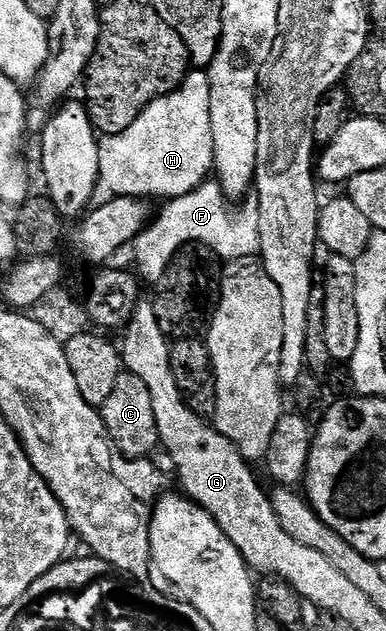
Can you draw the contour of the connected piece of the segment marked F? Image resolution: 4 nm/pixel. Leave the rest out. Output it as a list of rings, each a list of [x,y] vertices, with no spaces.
[[[206,181],[193,192],[172,198],[166,205],[168,206],[160,215],[158,212],[154,221],[131,245],[137,265],[136,272],[145,283],[147,281],[149,285],[158,284],[168,269],[168,263],[178,256],[183,245],[207,245],[224,263],[251,259],[258,254],[259,211],[254,200],[244,200],[243,209],[237,210],[234,217],[227,206],[230,205],[228,198],[225,197],[219,183]]]

